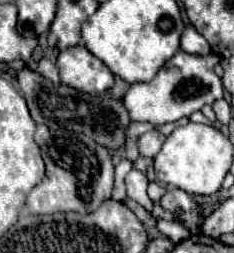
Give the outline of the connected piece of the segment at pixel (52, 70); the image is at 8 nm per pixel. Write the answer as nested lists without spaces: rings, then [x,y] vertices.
[[[41,59],[39,63],[37,63],[37,71],[43,75],[43,77],[47,77],[47,79],[51,79],[51,81],[59,81],[59,75],[57,75],[57,67],[49,61],[49,59]]]

